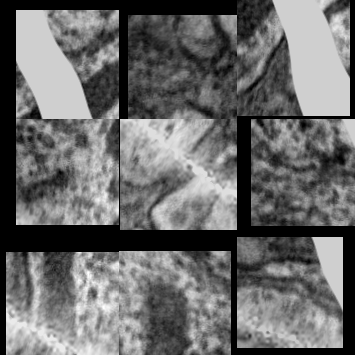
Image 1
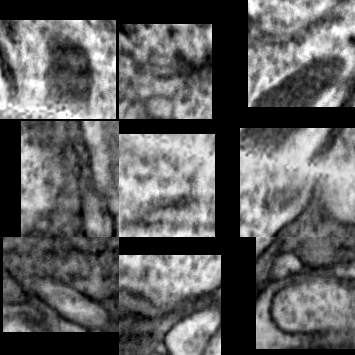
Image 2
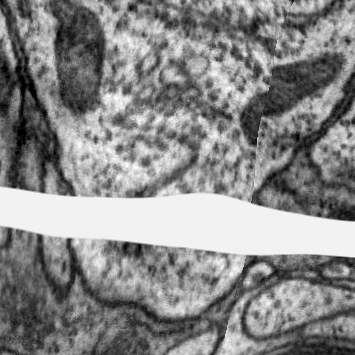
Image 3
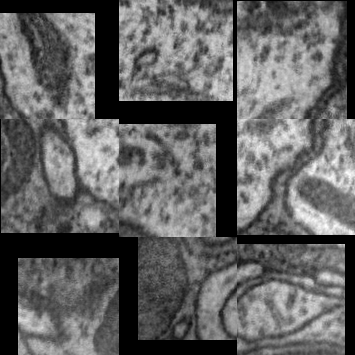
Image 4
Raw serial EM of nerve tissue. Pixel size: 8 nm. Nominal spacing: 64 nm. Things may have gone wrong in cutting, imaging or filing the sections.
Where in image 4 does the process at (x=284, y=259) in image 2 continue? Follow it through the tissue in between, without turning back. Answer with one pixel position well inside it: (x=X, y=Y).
(x=218, y=287)

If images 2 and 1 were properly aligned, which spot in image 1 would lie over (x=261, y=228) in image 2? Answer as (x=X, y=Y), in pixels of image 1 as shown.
(x=107, y=212)

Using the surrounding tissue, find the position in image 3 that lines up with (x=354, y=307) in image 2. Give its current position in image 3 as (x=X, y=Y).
(x=328, y=303)

